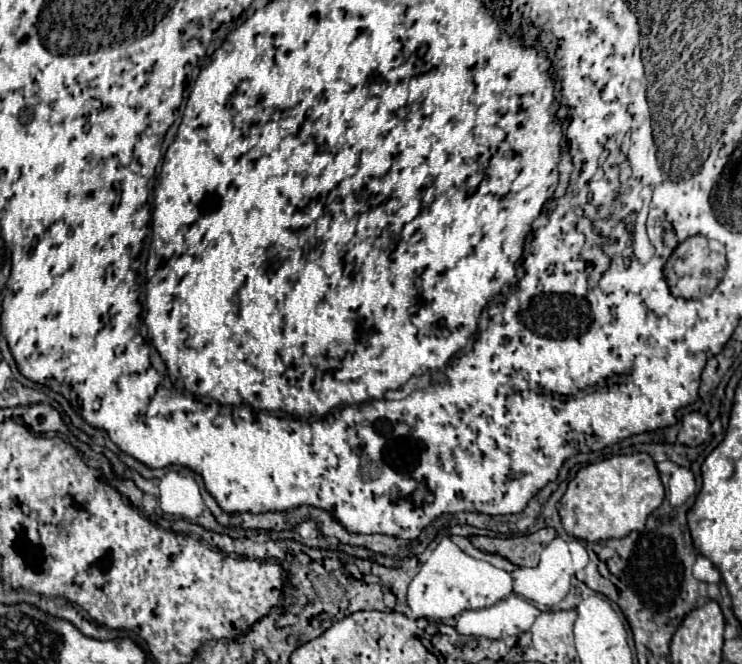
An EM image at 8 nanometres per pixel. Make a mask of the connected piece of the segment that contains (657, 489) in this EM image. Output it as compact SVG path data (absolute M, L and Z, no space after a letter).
M622 454L584 466L570 482L560 500L560 518L568 536L598 542L608 538L624 538L634 530L642 530L646 518L662 504L664 484L654 460L646 454Z

